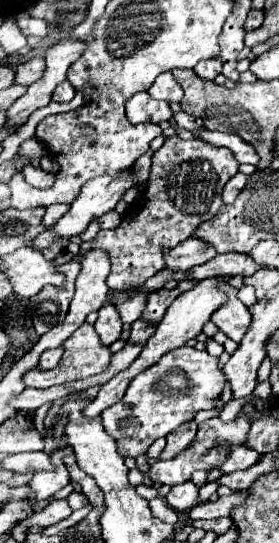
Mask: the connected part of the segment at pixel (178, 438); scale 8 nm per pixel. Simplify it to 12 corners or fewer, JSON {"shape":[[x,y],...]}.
{"shape":[[182,425],[168,435],[158,459],[170,459],[194,441],[198,425]]}

